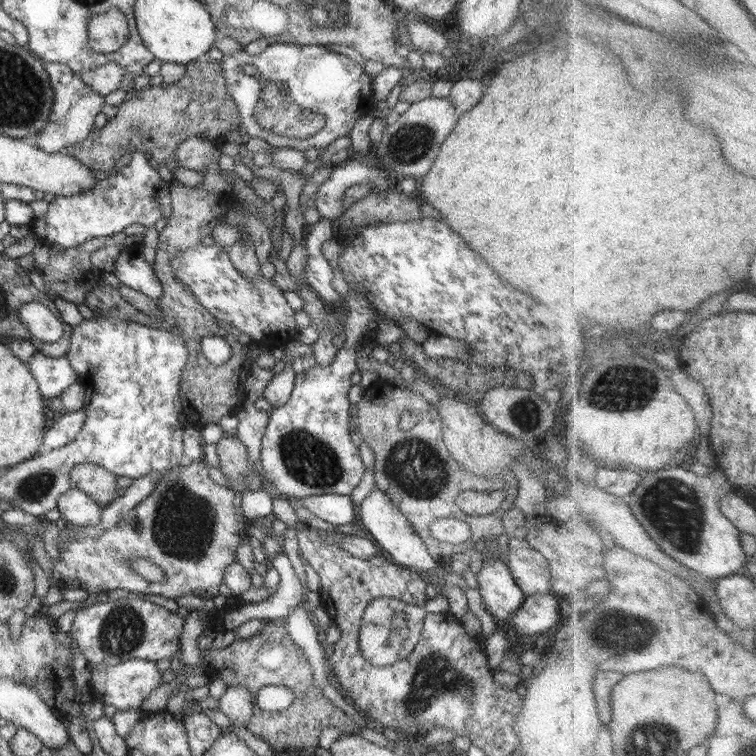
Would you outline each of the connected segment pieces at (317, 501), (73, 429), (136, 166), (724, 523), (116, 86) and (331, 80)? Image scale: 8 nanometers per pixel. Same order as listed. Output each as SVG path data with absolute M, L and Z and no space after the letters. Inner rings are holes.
M336 494L305 496L299 500L312 514L336 526L350 524L354 519L354 506L349 496Z
M84 409L58 414L57 419L47 427L43 439L43 450L58 449L72 443L82 430L86 418Z
M135 152L131 156L131 160L115 175L96 181L92 191L74 193L72 196L55 196L54 200L49 202L46 215L33 219L30 230L36 238L43 239L44 243L50 246L59 244L67 249L74 248L74 246L93 238L111 237L113 234L122 232L126 226L131 224L142 224L147 229L156 224L158 220L168 218L171 215L170 186L165 172L152 168L143 152Z
M720 465L708 476L682 466L666 468L642 482L632 496L632 508L664 552L704 577L717 581L740 574L750 561L742 544L741 528L726 516L722 508L722 499L733 492L743 494Z
M116 61L103 64L92 70L83 70L78 74L94 92L102 96L115 90L129 91L134 89L135 76L122 68Z
M270 43L264 52L258 54L248 54L242 47L242 51L238 53L223 55L221 65L227 92L238 108L240 132L246 137L262 138L276 149L286 147L302 151L308 148L325 150L332 141L340 136L347 136L355 122L362 116L373 115L375 111L372 79L364 71L364 67L350 56L330 51L320 45ZM244 64L253 64L257 68L258 76L252 78L237 76L235 70ZM266 81L281 85L302 108L322 114L325 117L325 124L320 132L307 139L293 139L262 128L253 118L253 108L256 108L261 86Z

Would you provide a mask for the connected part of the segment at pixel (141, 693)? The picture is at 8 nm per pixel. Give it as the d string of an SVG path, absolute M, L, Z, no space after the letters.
M132 659L114 666L94 664L91 670L91 700L102 700L102 702L110 704L120 712L132 709L141 711L143 700L146 700L150 693L162 684L164 682L160 670L152 661Z

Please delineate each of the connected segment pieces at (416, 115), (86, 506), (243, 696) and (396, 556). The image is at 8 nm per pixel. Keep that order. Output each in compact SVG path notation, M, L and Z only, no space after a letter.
M432 96L411 103L408 110L400 114L396 122L385 126L383 137L375 151L381 166L394 170L400 176L422 180L433 166L441 144L454 130L457 120L458 114L447 98Z
M70 488L59 496L57 509L71 526L85 527L99 523L103 506L85 492Z
M230 685L219 699L218 711L224 712L235 726L243 726L253 715L255 696L244 685Z
M375 488L366 497L366 500L361 502L358 514L360 514L360 520L366 526L366 530L372 534L372 538L378 542L378 546L390 556L392 562L418 573L428 571L437 574L439 572L438 563L428 552L421 536L412 528L411 522L385 492Z

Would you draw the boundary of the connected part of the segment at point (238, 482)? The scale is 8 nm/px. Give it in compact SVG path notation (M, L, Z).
M228 435L226 438L216 444L216 451L220 458L220 470L229 480L227 486L230 490L243 492L245 490L258 490L266 486L263 477L253 476L253 472L243 474L249 470L247 464L248 450L244 444L237 438L237 435Z

